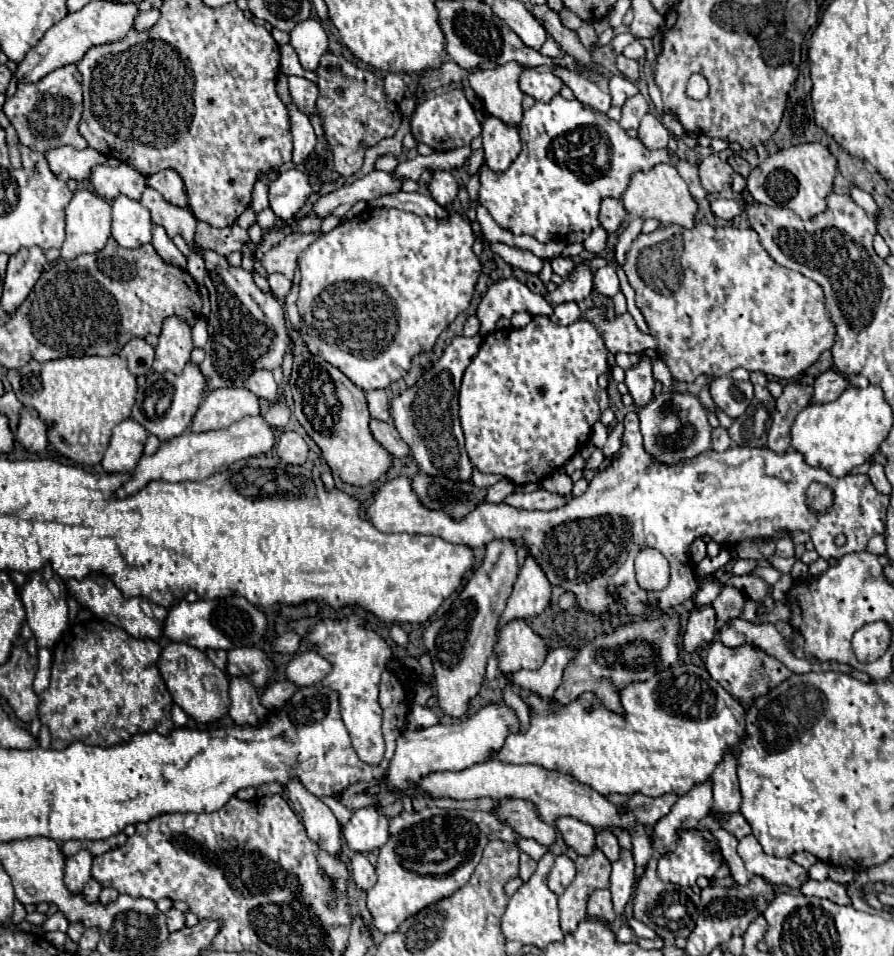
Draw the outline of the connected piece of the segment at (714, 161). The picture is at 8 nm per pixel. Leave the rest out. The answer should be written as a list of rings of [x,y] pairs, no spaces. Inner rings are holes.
[[[709,154],[707,158],[699,160],[699,180],[701,186],[709,194],[721,194],[731,190],[731,180],[733,180],[733,168],[721,160],[717,154]]]

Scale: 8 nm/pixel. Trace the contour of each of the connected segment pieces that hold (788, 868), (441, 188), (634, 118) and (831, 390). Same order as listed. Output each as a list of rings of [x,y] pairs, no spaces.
[[[745,836],[739,840],[737,854],[745,862],[745,868],[749,874],[761,876],[773,886],[785,886],[791,890],[799,890],[799,886],[809,880],[807,870],[799,864],[795,864],[791,858],[777,858],[763,852],[761,844],[755,840],[755,836]]]
[[[435,172],[435,178],[431,180],[429,190],[431,190],[435,202],[445,206],[445,204],[451,204],[457,198],[459,184],[453,178],[453,174],[449,174],[449,172]]]
[[[635,94],[635,96],[631,96],[631,98],[621,106],[619,126],[621,126],[623,130],[639,128],[639,122],[641,122],[641,118],[643,118],[647,112],[649,112],[647,100],[645,100],[641,94]]]
[[[827,370],[825,374],[821,374],[815,380],[815,394],[813,394],[813,402],[833,402],[839,398],[841,392],[845,392],[849,388],[849,380],[845,376],[841,376],[835,370]]]

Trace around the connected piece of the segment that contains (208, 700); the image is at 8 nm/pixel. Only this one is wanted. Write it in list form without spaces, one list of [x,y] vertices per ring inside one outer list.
[[[169,642],[165,644],[159,658],[161,676],[167,682],[167,688],[173,696],[173,702],[179,704],[195,722],[209,724],[221,720],[229,710],[229,678],[201,652],[185,642]]]

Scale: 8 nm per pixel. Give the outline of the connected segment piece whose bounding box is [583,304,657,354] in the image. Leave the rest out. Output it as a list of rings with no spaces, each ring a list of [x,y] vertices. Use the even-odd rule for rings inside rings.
[[[595,304],[583,312],[583,318],[599,330],[599,334],[611,354],[619,354],[619,352],[635,354],[645,348],[651,348],[651,350],[657,348],[655,338],[651,334],[641,332],[629,312],[615,316],[615,318],[607,318],[605,308]]]

